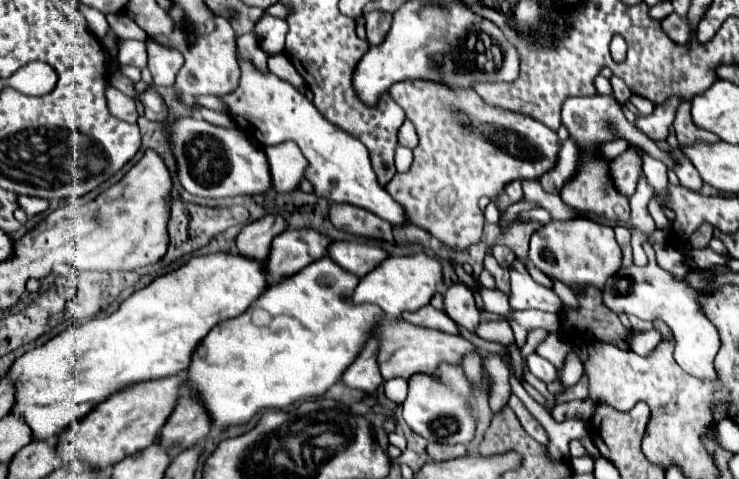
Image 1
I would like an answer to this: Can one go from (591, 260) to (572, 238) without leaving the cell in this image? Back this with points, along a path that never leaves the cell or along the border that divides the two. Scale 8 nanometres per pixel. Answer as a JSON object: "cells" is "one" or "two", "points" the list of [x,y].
{"cells":"one","points":[[583,250]]}

